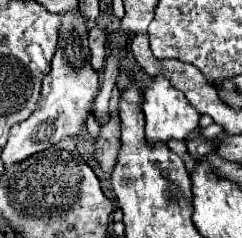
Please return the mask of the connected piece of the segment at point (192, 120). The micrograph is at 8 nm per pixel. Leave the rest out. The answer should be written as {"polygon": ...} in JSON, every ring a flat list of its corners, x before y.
{"polygon":[[162,76,154,78,150,88,146,90,142,112,146,116,146,140,150,142,150,146,166,144,168,140,186,140,188,134,198,128,200,120,200,114,186,102,186,96]]}

